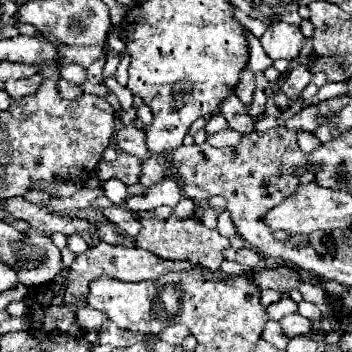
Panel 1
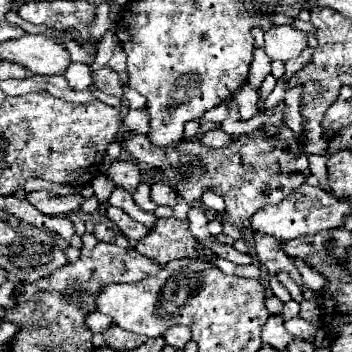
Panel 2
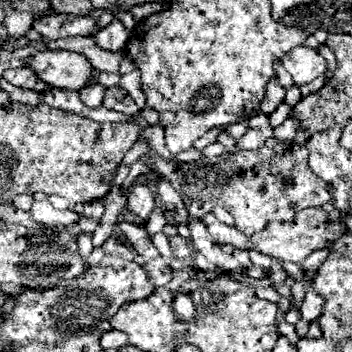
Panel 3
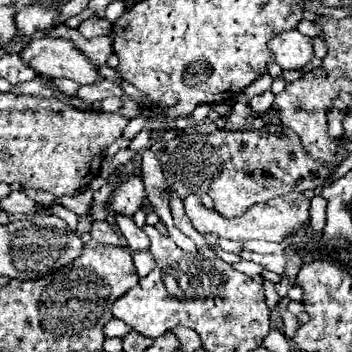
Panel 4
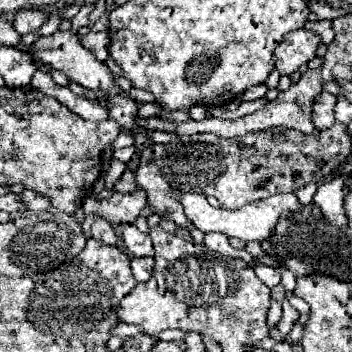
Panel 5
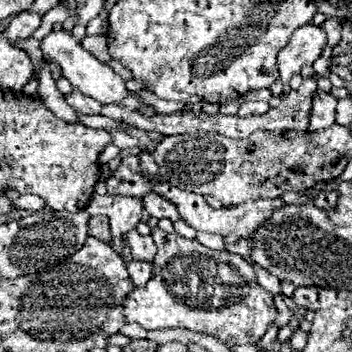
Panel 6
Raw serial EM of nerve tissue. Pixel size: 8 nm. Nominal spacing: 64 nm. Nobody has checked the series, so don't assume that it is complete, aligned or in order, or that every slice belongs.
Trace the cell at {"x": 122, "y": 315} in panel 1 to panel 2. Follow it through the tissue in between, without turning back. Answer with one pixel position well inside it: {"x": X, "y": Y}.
{"x": 226, "y": 314}

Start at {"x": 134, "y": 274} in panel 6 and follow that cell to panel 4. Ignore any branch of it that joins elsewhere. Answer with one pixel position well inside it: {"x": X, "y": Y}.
{"x": 144, "y": 263}

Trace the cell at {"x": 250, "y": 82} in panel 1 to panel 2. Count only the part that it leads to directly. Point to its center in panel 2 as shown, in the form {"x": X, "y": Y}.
{"x": 248, "y": 99}

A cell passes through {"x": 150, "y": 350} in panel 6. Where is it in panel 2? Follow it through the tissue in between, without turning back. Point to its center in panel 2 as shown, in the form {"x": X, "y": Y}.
{"x": 120, "y": 340}

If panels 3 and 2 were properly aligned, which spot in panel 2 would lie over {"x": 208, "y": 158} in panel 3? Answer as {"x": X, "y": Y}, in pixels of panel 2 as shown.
{"x": 195, "y": 141}

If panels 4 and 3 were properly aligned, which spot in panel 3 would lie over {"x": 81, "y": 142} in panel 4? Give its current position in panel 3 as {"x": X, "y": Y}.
{"x": 96, "y": 155}

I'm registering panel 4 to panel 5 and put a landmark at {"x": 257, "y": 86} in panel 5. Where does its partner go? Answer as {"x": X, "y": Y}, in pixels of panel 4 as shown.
{"x": 259, "y": 86}

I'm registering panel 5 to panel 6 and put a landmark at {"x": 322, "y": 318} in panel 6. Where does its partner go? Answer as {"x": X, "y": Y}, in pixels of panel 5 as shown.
{"x": 322, "y": 316}

